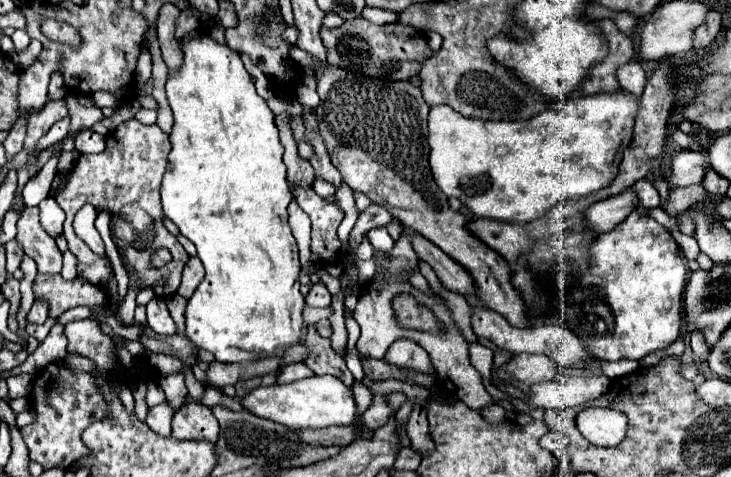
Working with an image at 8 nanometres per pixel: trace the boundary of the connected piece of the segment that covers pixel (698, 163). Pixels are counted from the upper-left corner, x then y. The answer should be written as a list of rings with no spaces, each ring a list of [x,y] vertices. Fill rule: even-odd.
[[[686,150],[680,154],[670,156],[668,160],[668,182],[672,188],[678,186],[690,186],[690,184],[700,184],[704,178],[708,166],[708,156],[694,152],[694,150]]]

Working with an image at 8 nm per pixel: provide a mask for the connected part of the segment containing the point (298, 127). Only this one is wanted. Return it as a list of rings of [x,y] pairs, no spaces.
[[[304,116],[290,118],[290,128],[292,128],[294,140],[296,140],[296,142],[304,142],[304,134],[306,134],[306,122],[304,122]]]

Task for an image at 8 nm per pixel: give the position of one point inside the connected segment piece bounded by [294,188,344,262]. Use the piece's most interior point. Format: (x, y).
(325, 216)

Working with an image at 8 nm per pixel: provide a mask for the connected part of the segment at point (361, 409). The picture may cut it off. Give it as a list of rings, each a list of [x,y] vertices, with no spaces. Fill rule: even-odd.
[[[354,381],[352,386],[354,398],[358,404],[358,414],[356,414],[356,422],[359,423],[362,414],[370,407],[372,402],[372,392],[362,382]]]

